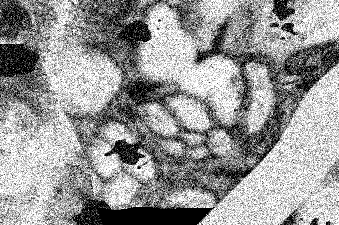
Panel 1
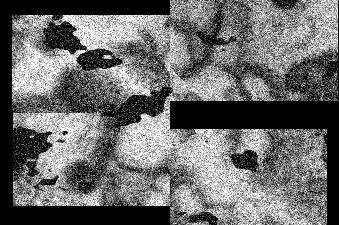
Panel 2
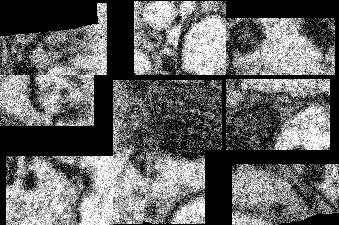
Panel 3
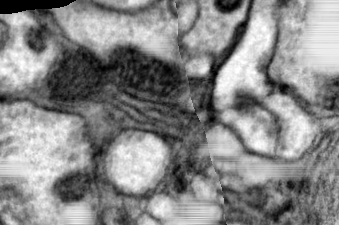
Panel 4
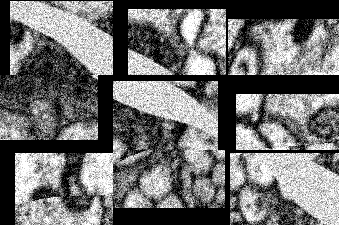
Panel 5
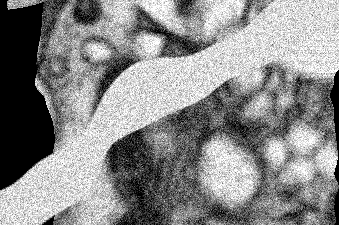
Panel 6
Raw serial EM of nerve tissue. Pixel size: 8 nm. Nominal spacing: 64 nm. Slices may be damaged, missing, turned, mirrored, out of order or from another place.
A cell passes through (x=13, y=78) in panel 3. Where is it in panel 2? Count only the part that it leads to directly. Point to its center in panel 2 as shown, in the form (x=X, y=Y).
(x=254, y=139)

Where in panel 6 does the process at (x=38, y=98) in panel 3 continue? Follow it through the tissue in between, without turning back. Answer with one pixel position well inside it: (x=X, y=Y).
(x=220, y=6)

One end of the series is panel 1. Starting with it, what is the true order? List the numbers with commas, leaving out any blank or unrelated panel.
1, 2, 5, 6, 4, 3

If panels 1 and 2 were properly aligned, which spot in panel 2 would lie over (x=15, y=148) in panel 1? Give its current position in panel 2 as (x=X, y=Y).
(x=49, y=124)

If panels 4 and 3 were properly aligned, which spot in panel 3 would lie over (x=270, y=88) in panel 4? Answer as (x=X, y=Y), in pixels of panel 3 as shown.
(x=78, y=166)

